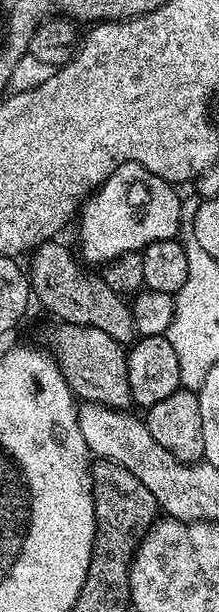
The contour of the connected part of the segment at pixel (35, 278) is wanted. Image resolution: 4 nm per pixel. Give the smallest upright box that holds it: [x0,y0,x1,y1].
[28,240,136,344]

